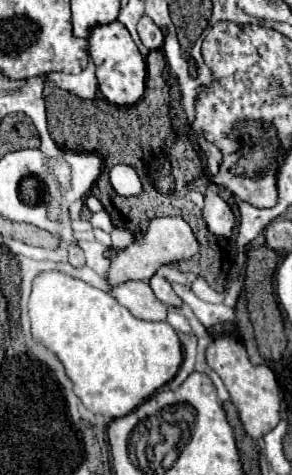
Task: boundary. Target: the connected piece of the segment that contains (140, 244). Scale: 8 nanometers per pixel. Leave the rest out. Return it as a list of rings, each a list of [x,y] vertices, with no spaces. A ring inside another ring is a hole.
[[[161,217],[151,219],[147,233],[141,241],[135,241],[131,247],[117,251],[117,255],[111,261],[111,269],[107,271],[109,285],[119,285],[131,279],[149,279],[161,265],[169,265],[175,261],[191,259],[199,251],[199,241],[193,235],[191,227],[181,217]]]

